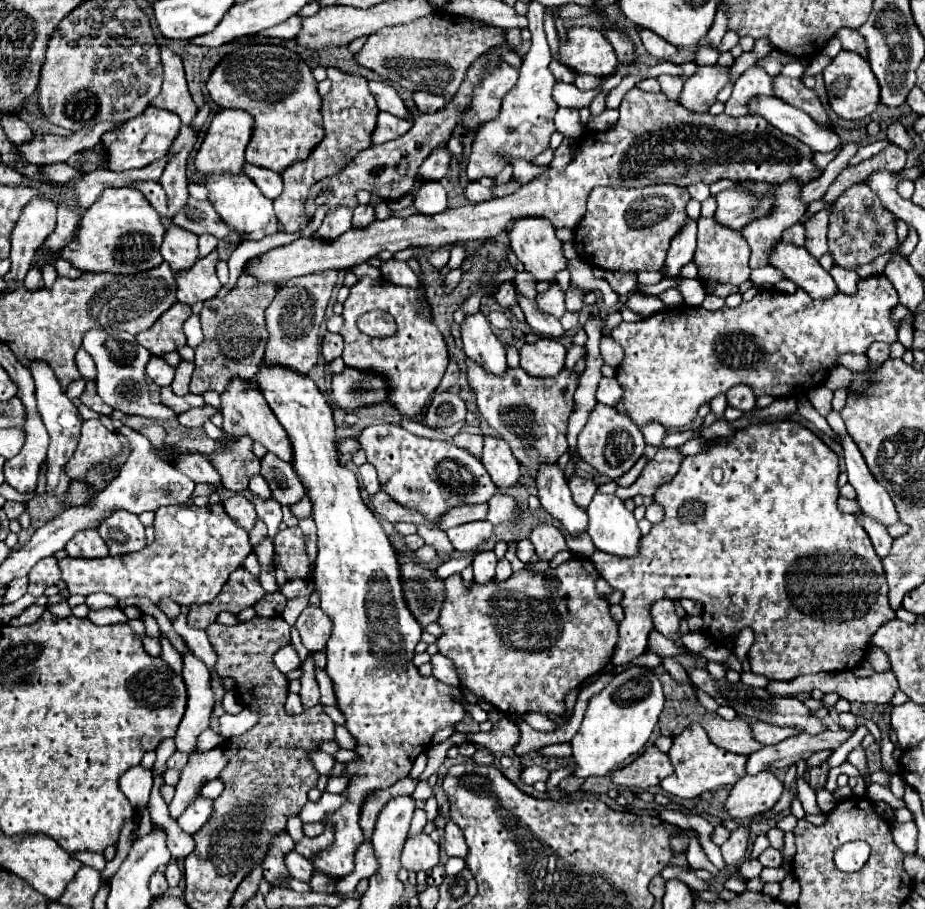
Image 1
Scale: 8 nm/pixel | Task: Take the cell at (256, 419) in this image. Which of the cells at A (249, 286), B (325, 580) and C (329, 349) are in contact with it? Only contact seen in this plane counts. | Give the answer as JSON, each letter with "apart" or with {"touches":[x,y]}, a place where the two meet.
{"A":{"touches":[231,380]},"B":{"touches":[277,419]},"C":"apart"}

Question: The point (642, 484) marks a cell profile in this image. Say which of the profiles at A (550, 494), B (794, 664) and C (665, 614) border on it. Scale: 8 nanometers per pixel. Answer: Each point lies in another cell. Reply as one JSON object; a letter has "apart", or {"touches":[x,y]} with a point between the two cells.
{"A":"apart","B":{"touches":[671,479]},"C":"apart"}

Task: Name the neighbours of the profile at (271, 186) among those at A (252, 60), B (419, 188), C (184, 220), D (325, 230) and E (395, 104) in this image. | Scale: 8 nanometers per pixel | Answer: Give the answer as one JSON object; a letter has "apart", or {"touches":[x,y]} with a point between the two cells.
{"A":{"touches":[261,167]},"B":"apart","C":"apart","D":"apart","E":"apart"}

